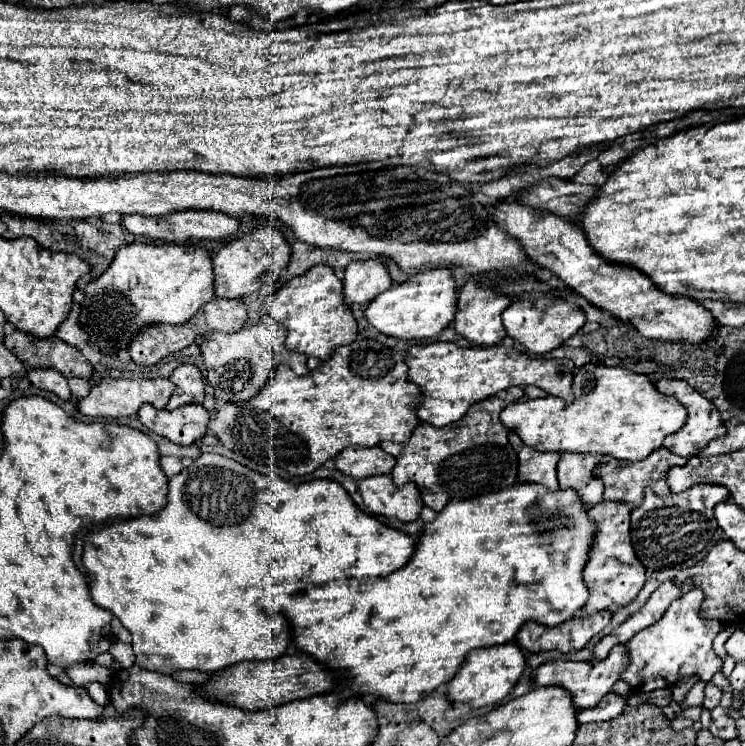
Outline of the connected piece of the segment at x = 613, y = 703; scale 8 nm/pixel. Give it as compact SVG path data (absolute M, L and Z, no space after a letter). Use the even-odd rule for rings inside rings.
M606 694L602 698L602 702L594 708L586 708L582 712L578 712L578 722L586 724L586 722L604 722L604 720L614 720L616 716L620 716L624 712L624 708L628 706L626 698L620 694Z

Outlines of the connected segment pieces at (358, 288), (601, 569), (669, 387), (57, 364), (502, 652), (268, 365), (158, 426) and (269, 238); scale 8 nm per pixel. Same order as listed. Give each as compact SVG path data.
M380 260L350 262L344 272L344 302L368 306L378 294L392 286L386 266Z
M604 500L602 504L590 508L590 516L598 522L598 534L584 568L584 582L590 590L590 598L584 606L586 616L612 606L630 604L646 582L646 568L642 568L642 562L636 558L630 542L630 508L622 502Z
M664 378L664 380L658 380L658 382L656 382L656 388L658 388L662 394L674 396L676 400L680 400L680 402L686 406L686 410L688 410L688 420L686 420L684 428L678 430L678 432L674 432L674 434L670 434L670 436L666 436L664 448L670 448L670 450L676 452L678 456L692 458L692 456L698 454L698 450L702 450L710 440L726 436L728 430L726 430L726 426L722 424L720 410L718 410L708 398L704 398L700 392L696 392L686 380L666 380L666 378Z
M10 332L4 340L6 348L10 348L28 368L54 368L62 372L66 378L76 376L90 380L94 374L92 364L82 356L76 346L62 342L60 338L34 338L24 332Z
M508 642L500 646L490 646L490 648L478 648L468 654L466 662L458 670L458 674L450 680L448 684L448 698L452 702L466 702L472 708L482 708L482 706L492 706L500 702L518 682L526 668L526 656L518 644Z
M262 320L260 324L254 324L250 328L244 328L240 332L224 334L224 332L208 332L202 338L200 352L206 364L206 380L212 386L214 400L218 404L240 404L252 400L260 388L266 386L266 380L270 380L274 368L280 362L280 352L284 348L284 336L286 328L282 324L270 320Z
M142 404L138 418L154 434L164 436L178 446L190 446L206 436L210 412L200 404L186 404L172 412L158 410L152 404Z
M260 228L254 230L252 234L244 234L242 238L224 244L214 254L212 258L214 294L218 298L232 298L232 300L248 296L260 290L270 280L270 276L286 268L288 260L290 260L290 246L276 228Z

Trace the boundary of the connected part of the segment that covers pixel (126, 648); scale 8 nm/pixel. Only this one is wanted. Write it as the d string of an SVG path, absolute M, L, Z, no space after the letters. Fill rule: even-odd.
M114 642L108 650L116 662L122 664L122 668L130 668L134 664L134 652L132 652L132 646L130 644L124 644L124 642Z

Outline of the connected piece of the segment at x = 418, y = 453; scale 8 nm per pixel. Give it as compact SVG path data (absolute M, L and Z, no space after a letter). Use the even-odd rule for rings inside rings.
M508 388L498 396L490 396L474 404L462 420L450 426L436 428L420 422L404 444L382 442L382 450L396 458L392 470L394 484L416 482L426 506L440 512L452 498L472 498L488 492L502 490L518 482L518 456L508 440L490 440L490 430L500 430L500 412L506 404L518 400L522 388Z

